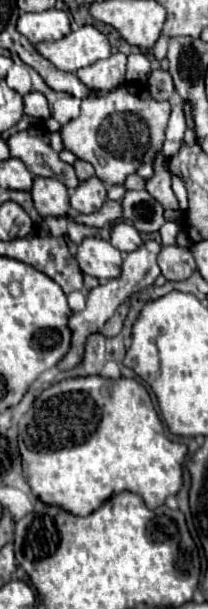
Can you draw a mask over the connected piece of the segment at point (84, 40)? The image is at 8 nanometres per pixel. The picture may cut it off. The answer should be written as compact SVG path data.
M81 26L57 42L41 42L35 48L53 66L65 72L77 72L79 68L111 56L107 36L93 26Z

